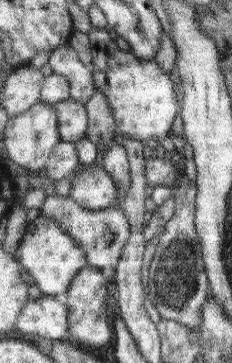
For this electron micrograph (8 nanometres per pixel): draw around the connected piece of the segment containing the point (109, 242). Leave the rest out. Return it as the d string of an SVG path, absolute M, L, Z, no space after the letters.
M51 194L42 206L43 214L54 216L73 236L76 236L81 246L88 250L93 266L107 268L117 267L124 257L125 249L134 237L132 218L124 208L119 206L93 210L83 206L73 196Z

